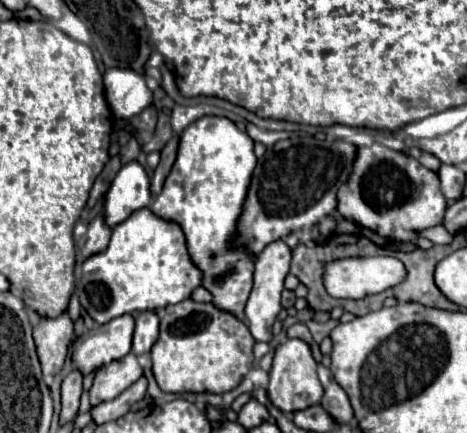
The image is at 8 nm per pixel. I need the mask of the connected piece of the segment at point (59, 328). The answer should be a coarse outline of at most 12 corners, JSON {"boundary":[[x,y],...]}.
{"boundary":[[67,313],[41,319],[33,329],[45,375],[67,359],[73,323]]}

